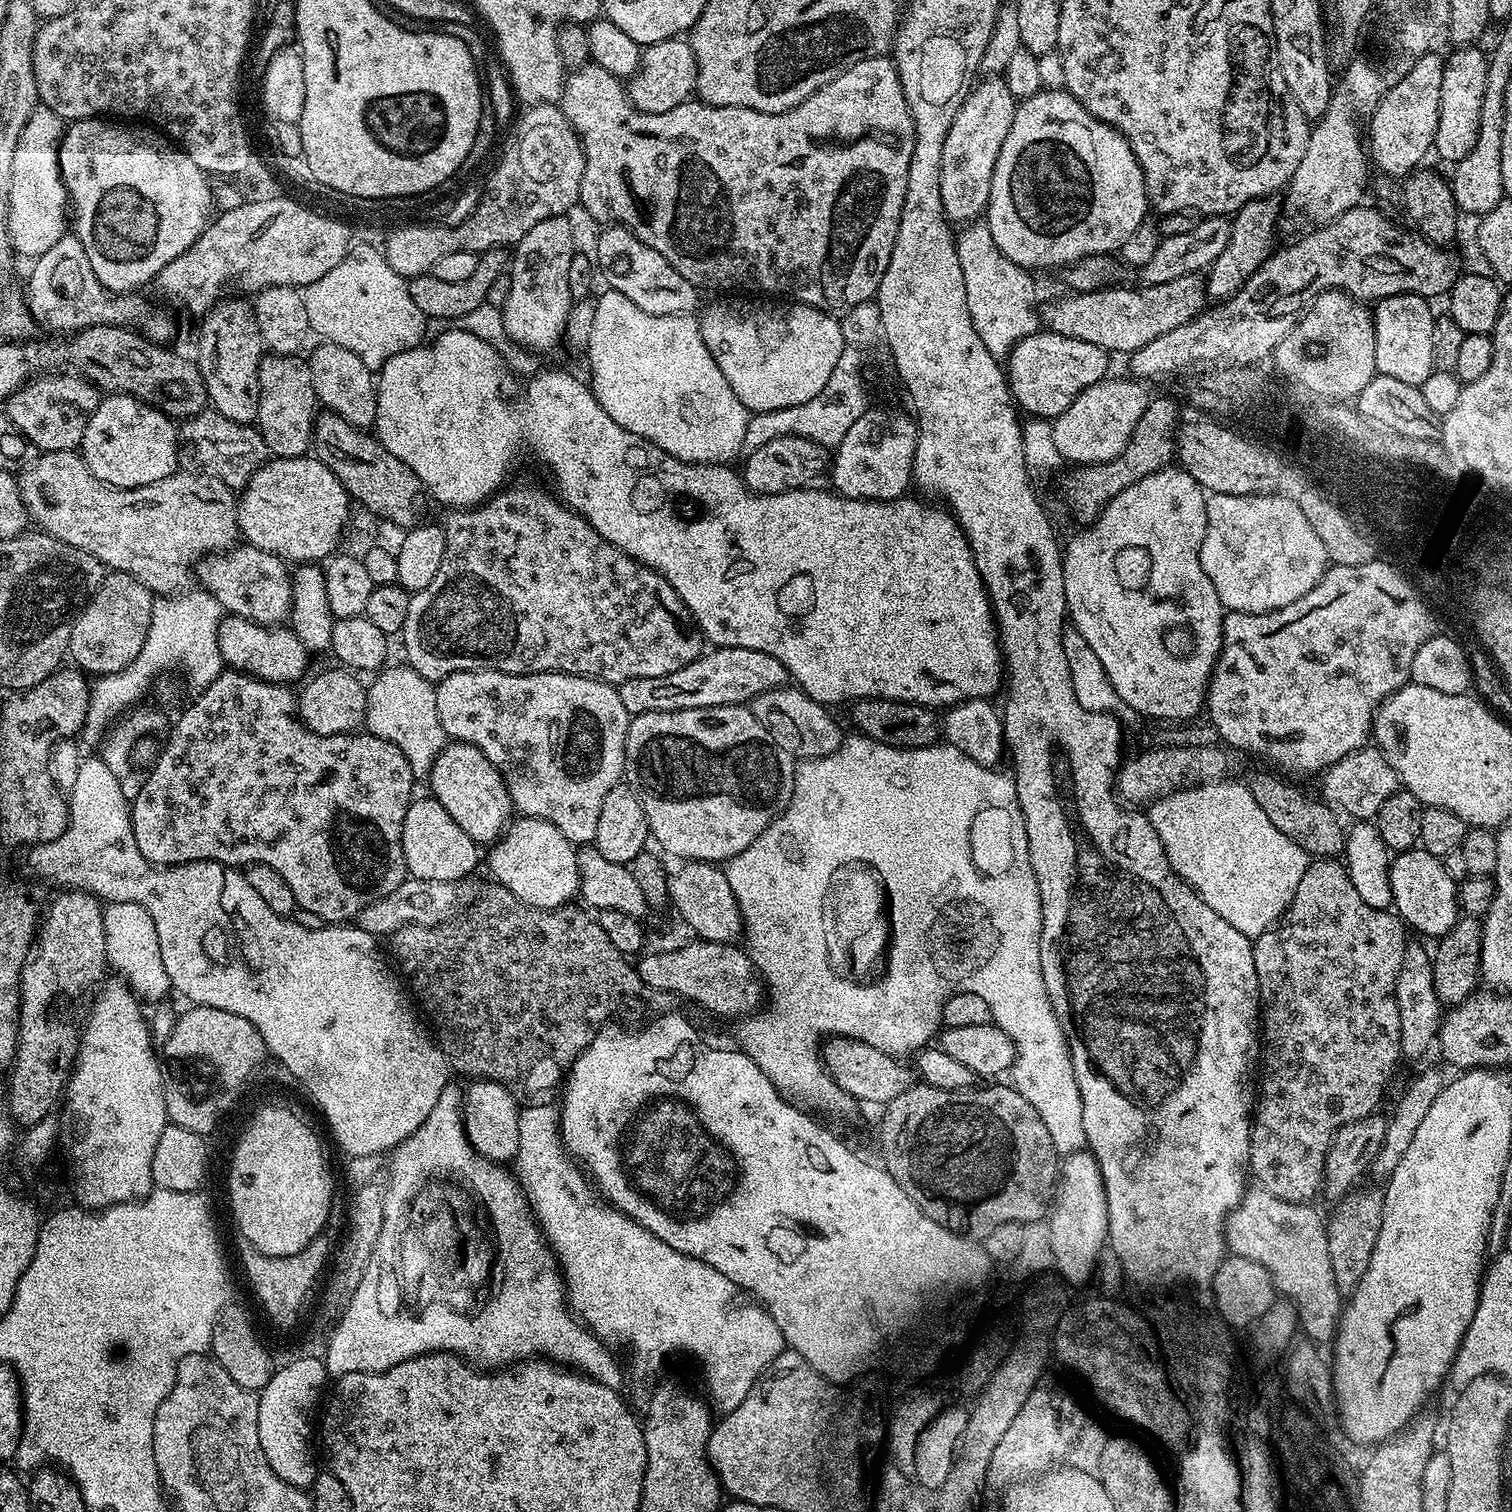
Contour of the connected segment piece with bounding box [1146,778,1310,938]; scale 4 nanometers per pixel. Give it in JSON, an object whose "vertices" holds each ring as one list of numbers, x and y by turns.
{"vertices":[[1232,779,1210,780,1178,788,1175,792,1167,792,1165,796,1151,801,1147,805,1146,815,1162,842,1164,853,1172,869,1200,895,1202,902,1206,902,1206,906,1210,906,1210,910,1214,910,1214,914,1222,914,1222,918,1226,918,1226,922,1230,922,1230,926,1234,926,1234,930,1242,930,1242,934,1246,934,1249,938,1255,938,1277,923,1284,915,1285,910,1290,907,1294,894,1298,890,1298,882,1302,882,1302,874,1306,874,1310,857,1307,852,1302,850,1302,846,1298,846,1290,838,1286,838,1286,834,1282,834,1282,830,1278,830,1278,826,1274,826,1274,822,1270,822,1270,818,1266,818,1262,806,1258,806,1258,802,1254,800,1254,794,1250,794,1247,783,1240,781,1239,784,1238,781]]}

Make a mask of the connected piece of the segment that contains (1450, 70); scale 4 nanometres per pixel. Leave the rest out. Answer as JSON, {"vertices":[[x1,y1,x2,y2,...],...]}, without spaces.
{"vertices":[[1460,46,1446,60,1442,70,1442,90,1438,98,1438,130,1436,131,1435,155,1455,162,1466,158,1478,142,1482,122,1482,94,1486,94,1486,74,1489,57,1476,46]]}

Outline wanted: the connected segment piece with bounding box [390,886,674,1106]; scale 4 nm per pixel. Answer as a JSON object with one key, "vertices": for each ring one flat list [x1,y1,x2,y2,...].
{"vertices":[[492,886,489,892,481,894,480,901,469,910,468,916,462,917,457,924,445,922,439,926,409,926,393,932,390,937,392,952,396,955,397,965,395,964,395,967,398,969,399,975,406,981,414,1000,414,995,416,995,415,1003,419,1005,422,1012,422,1007,424,1007,423,1015,425,1017,428,1015,432,1019,433,1030,431,1029,431,1031,434,1033,434,1039,442,1050,442,1054,448,1060,449,1069,453,1073,461,1072,462,1075,468,1076,467,1078,493,1080,500,1083,509,1089,520,1106,549,1103,550,1097,544,1092,550,1091,551,1088,559,1089,561,1087,566,1073,575,1064,576,1057,588,1047,588,1043,594,1038,599,1028,613,1019,611,1016,620,1007,640,1008,643,1004,649,1004,654,1011,664,1012,674,1003,671,992,655,992,653,988,644,986,635,967,624,961,627,960,625,953,620,952,614,946,614,942,610,942,610,938,606,938,606,930,602,930,599,919,594,918,591,911,585,910,583,907,580,907,581,909,572,907,576,906,554,909,532,908,526,902,514,898,514,894,510,894,510,890]]}

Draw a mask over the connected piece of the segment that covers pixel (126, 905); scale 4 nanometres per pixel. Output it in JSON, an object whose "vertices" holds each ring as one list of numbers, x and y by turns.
{"vertices":[[118,902,117,904,105,903,103,905,104,913,102,914,102,926,106,930,106,954,108,955,107,963,110,965,117,977,123,983,132,989,132,995,141,1001,160,1002,165,999,164,996,170,992,166,966,162,966,162,950,158,946,158,930,154,930,154,922,150,919,150,914,142,910,134,902]]}

